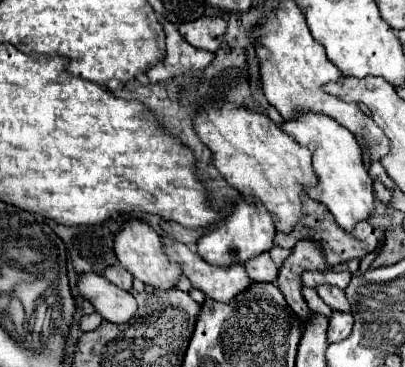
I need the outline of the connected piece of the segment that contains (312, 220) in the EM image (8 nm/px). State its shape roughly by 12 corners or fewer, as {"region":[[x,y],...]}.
{"region":[[304,201],[306,217],[280,247],[316,239],[330,267],[376,251],[384,229],[358,223],[352,233],[336,225],[324,205]]}

